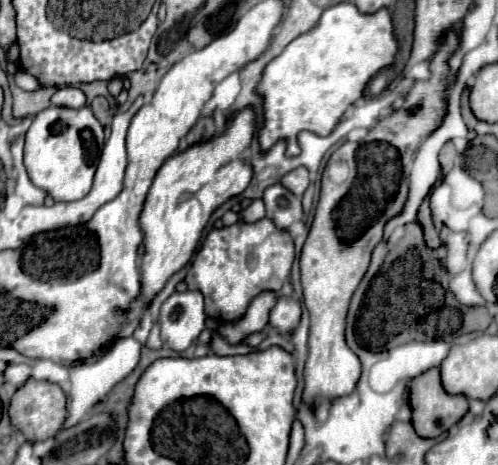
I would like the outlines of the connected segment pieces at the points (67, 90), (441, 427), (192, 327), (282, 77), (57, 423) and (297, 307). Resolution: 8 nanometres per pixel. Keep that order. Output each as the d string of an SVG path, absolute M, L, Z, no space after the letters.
M65 86L65 88L59 88L59 90L53 94L51 104L55 104L55 106L65 106L65 108L81 108L81 106L85 106L85 94L83 94L79 88Z
M431 368L411 380L409 400L411 400L411 410L413 410L413 426L415 426L417 434L423 438L441 436L443 432L447 432L453 424L457 424L467 414L467 398L445 394L437 368Z
M173 292L161 306L161 340L177 350L187 350L205 328L205 310L201 292Z
M353 2L327 8L321 22L309 30L309 34L295 38L265 68L261 86L257 86L259 94L265 98L265 126L259 132L261 150L285 138L287 154L297 156L301 152L297 142L299 132L309 130L319 136L329 136L345 110L363 96L367 82L379 70L393 64L395 54L397 40L387 8L373 14L361 12Z
M29 378L15 392L15 396L11 398L9 416L13 418L13 424L25 434L25 438L29 442L41 442L41 440L53 438L61 430L61 426L65 422L65 416L67 416L65 404L67 404L67 396L61 390L61 386L51 384L51 382L41 382L41 380Z
M279 296L277 304L271 310L269 324L275 330L279 330L281 334L289 334L297 326L299 316L301 316L301 304L299 304L299 300L295 300L291 296Z

